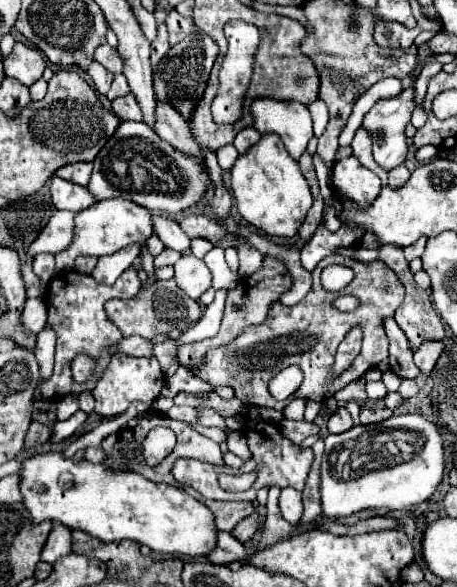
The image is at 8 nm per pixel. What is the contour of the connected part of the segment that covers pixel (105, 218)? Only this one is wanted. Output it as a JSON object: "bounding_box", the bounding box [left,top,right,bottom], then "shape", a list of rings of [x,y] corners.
{"bounding_box":[55,198,153,272],"shape":[[[113,198],[113,200],[101,200],[85,210],[75,212],[75,230],[73,230],[73,242],[69,248],[61,250],[61,254],[55,254],[57,262],[57,272],[65,272],[73,268],[75,258],[79,256],[105,256],[113,254],[129,244],[141,244],[153,234],[153,224],[151,224],[151,214],[147,208],[137,206],[135,202],[123,200],[123,198]]]}

